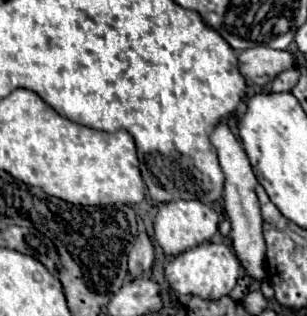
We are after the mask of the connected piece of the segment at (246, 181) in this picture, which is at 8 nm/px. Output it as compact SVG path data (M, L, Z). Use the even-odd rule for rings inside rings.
M225 121L217 123L213 133L211 133L211 143L217 149L219 165L225 175L225 187L223 187L223 203L225 203L225 213L231 221L231 233L229 239L233 243L233 253L237 255L239 263L245 267L247 275L255 281L263 281L267 277L267 257L265 257L265 239L261 231L261 211L259 211L259 201L255 195L255 185L257 179L253 175L253 169L249 165L249 159L239 145L237 137L231 133L229 125Z

